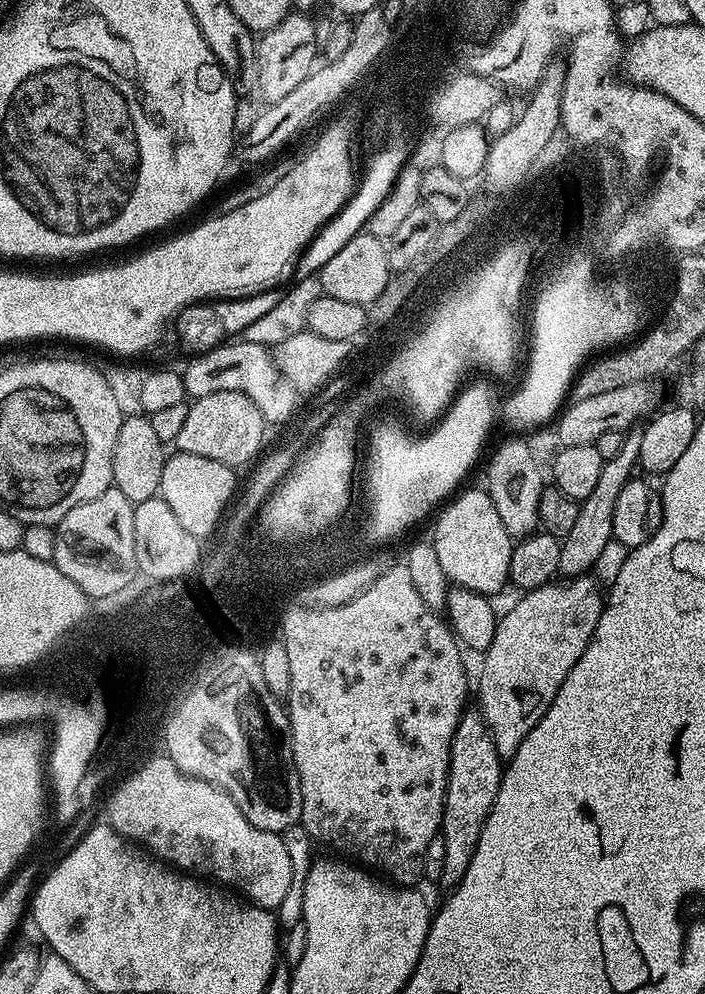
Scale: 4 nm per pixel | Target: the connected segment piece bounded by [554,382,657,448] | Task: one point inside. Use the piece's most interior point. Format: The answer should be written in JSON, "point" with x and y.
{"point":[580,423]}

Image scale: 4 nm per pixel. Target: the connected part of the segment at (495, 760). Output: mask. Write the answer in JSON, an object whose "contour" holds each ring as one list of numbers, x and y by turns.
{"contour":[[465,711,452,739,452,762,448,771,448,790,444,795,442,847,444,870,442,880,449,886,460,883,476,853,478,840,500,789,502,757,496,753,494,738,479,711]]}

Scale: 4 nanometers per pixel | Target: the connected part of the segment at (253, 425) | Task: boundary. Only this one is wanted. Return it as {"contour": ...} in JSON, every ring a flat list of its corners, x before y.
{"contour":[[222,390,218,394,195,397,186,414,186,423,182,425,182,431,178,433,174,444,181,452,214,458,214,462,233,466,251,465,265,447,264,428,266,429,264,415,253,400,246,394]]}

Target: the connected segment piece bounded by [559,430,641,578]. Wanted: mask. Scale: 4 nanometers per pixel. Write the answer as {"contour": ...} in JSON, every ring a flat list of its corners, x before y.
{"contour":[[636,430,629,431,622,442,622,450,604,462,602,475,598,477,598,483,594,490,578,507,578,518,574,521,574,530,563,537,560,546,560,570,559,575,564,578,575,578,591,573,598,562,598,554,606,550,606,542,612,539,612,527,614,526,614,502,618,502,618,494,622,494,622,486,637,471,640,459,640,435]]}

